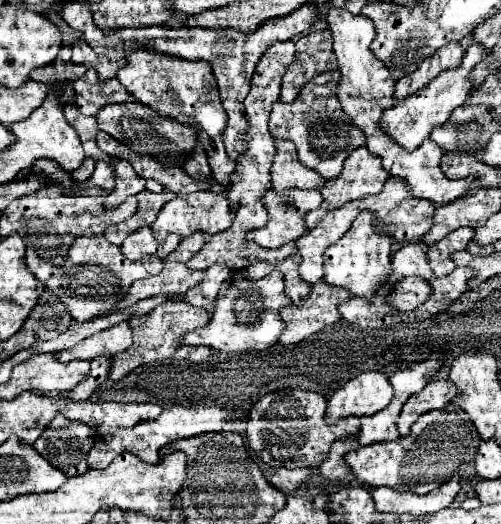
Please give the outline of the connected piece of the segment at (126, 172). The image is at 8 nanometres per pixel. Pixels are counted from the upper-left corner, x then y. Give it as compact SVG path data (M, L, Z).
M101 154L93 160L105 160L115 164L115 174L117 174L117 184L115 190L111 194L105 196L105 206L107 208L117 208L119 204L123 204L129 196L139 194L141 190L145 190L145 180L139 178L133 170L133 166L127 160L117 160L117 158L109 158L107 154Z

